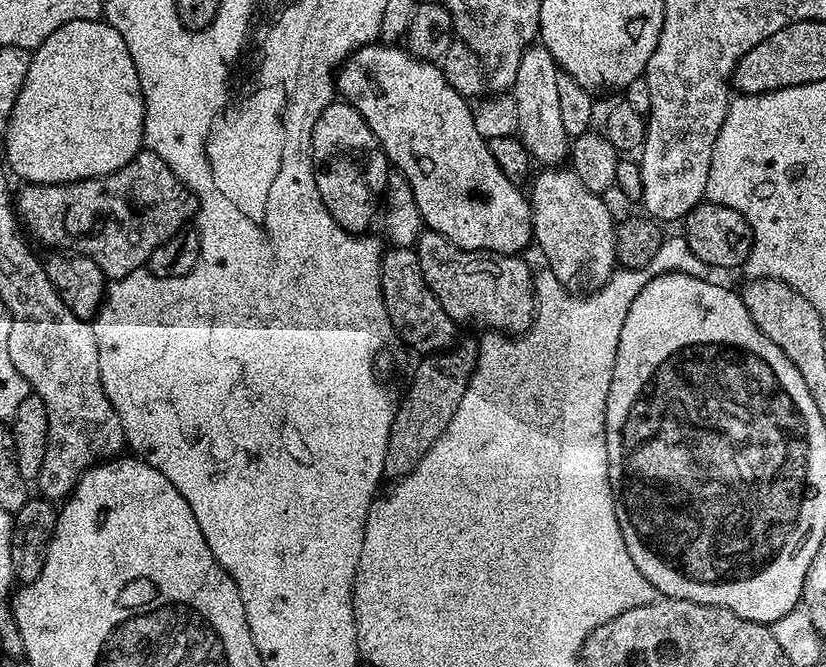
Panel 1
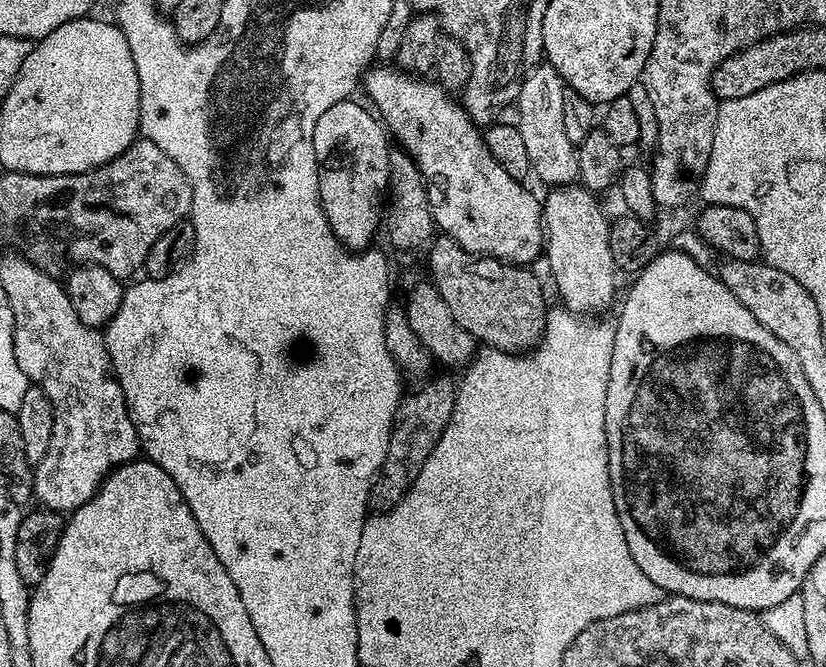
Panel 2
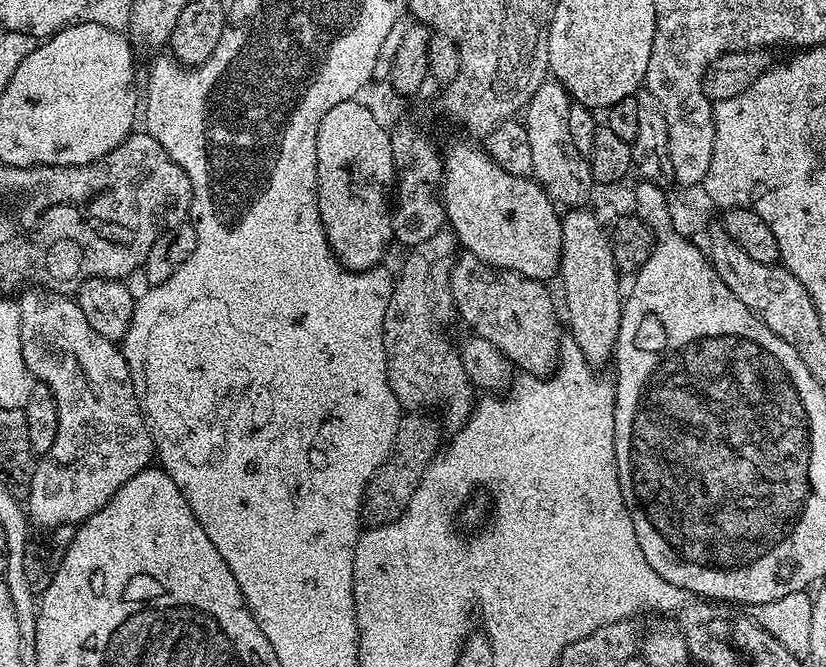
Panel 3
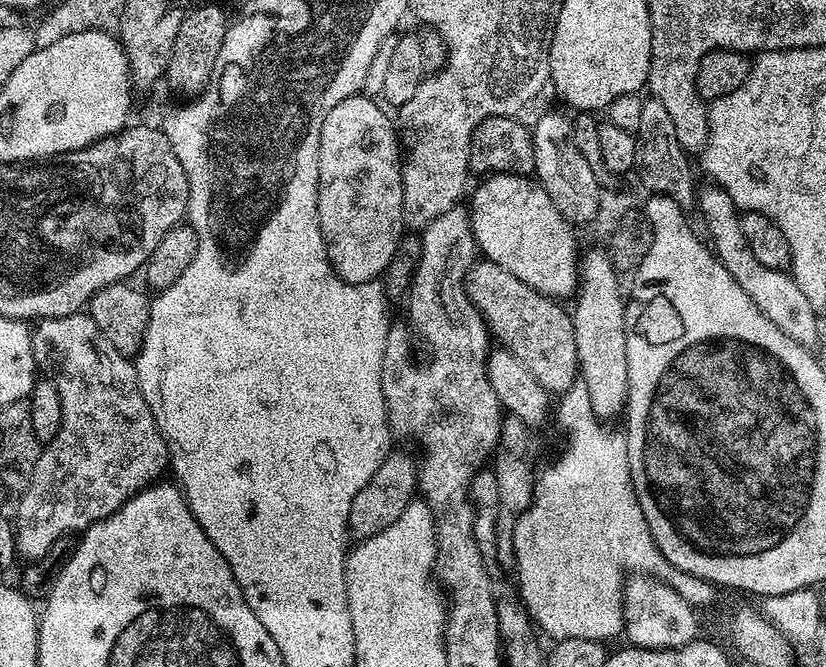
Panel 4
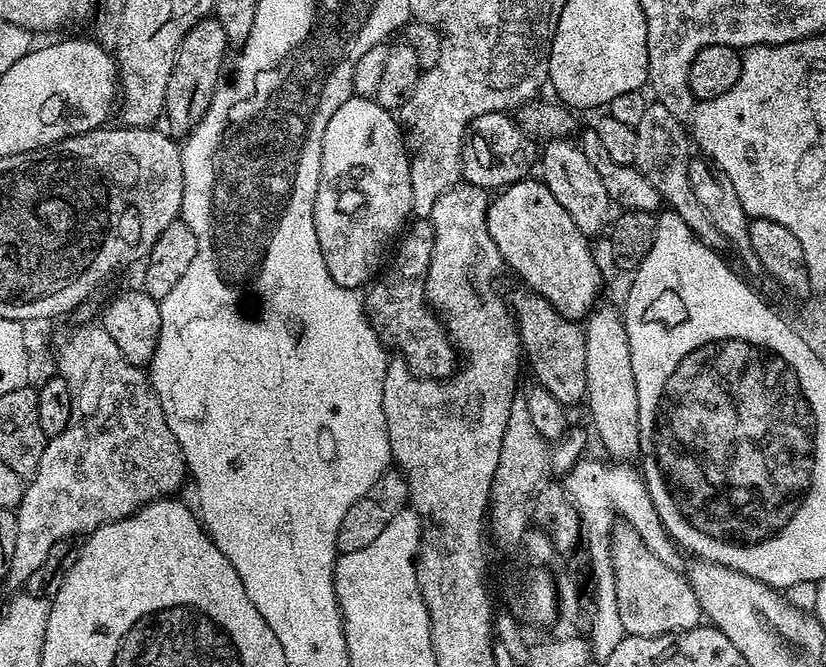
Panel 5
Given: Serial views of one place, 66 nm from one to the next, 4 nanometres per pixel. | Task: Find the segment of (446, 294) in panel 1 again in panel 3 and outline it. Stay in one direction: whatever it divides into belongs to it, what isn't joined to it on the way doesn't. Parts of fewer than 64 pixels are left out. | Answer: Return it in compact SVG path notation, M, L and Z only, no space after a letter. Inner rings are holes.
M467 254L457 255L449 280L455 315L459 319L461 316L475 335L494 342L521 373L543 378L555 369L562 343L562 320L556 317L558 304L552 301L545 281L483 264L478 257Z

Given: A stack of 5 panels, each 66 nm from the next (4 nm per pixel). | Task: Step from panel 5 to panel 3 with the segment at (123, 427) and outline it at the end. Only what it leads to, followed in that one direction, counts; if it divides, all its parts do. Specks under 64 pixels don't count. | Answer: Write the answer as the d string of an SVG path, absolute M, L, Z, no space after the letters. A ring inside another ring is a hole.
M32 286L19 293L18 303L22 358L33 377L39 383L50 386L58 406L58 435L54 437L54 446L50 446L45 456L39 457L32 469L26 511L35 527L37 524L47 530L60 530L65 527L63 524L79 526L86 518L102 510L102 506L106 506L112 495L130 478L134 478L134 474L153 463L152 435L144 423L144 413L140 411L140 402L132 388L123 351L113 341L102 338L102 334L98 334L98 330L86 322L86 317L71 295Z

